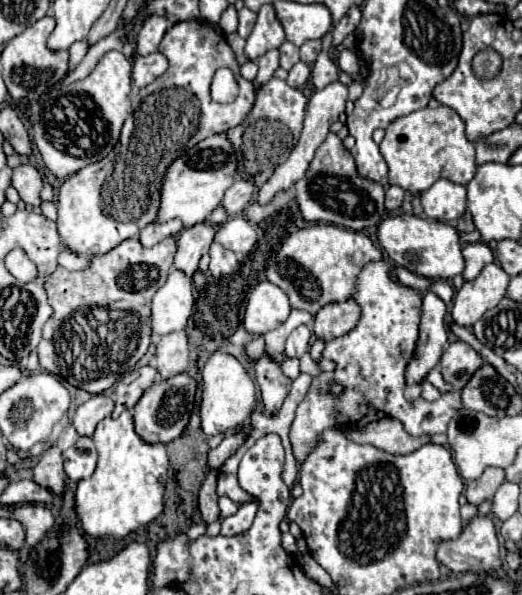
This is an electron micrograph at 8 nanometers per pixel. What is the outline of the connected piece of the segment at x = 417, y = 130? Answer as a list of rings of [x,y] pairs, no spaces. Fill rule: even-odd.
[[[428,105],[392,121],[386,127],[386,135],[380,143],[380,153],[388,163],[390,185],[398,185],[412,195],[420,195],[440,177],[466,185],[476,173],[474,143],[466,139],[464,123],[458,113],[446,105]]]

